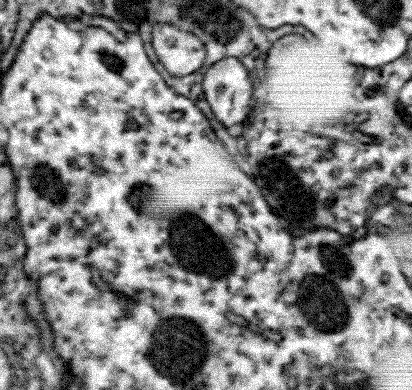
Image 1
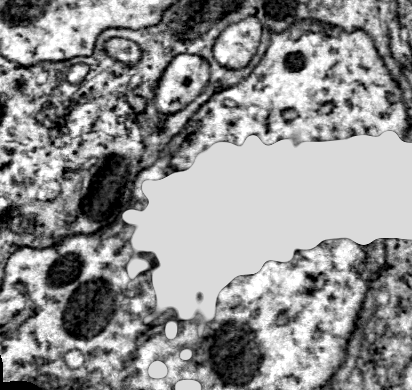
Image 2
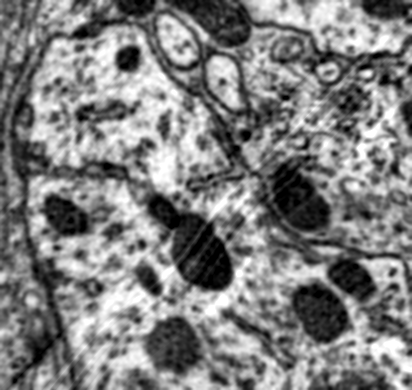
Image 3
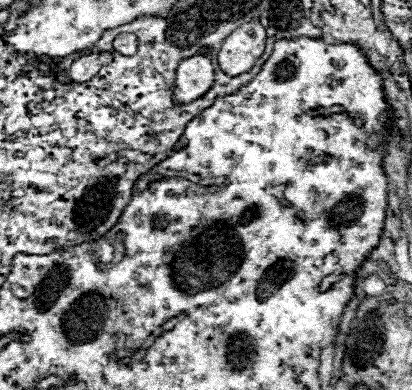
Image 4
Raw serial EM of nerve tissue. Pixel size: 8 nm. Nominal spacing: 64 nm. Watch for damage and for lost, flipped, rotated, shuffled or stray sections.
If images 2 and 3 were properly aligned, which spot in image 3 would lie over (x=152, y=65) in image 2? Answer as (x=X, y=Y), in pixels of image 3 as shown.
(x=258, y=68)

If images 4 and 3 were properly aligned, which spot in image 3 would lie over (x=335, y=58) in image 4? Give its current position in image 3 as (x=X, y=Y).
(x=80, y=56)

